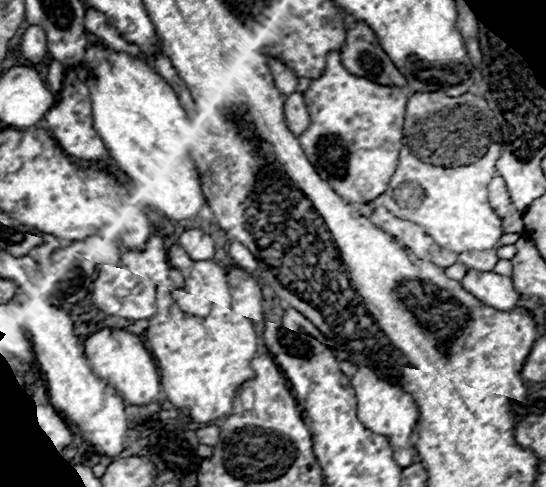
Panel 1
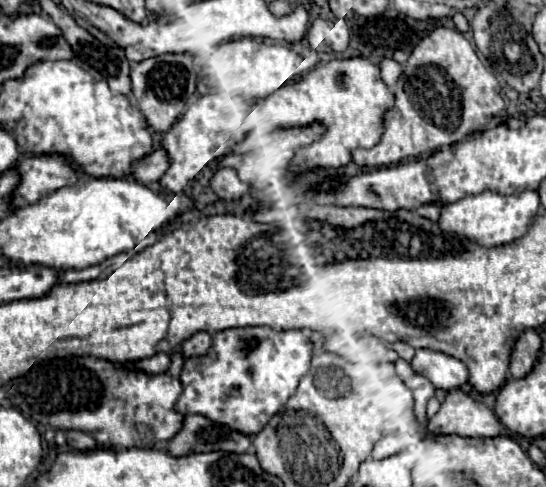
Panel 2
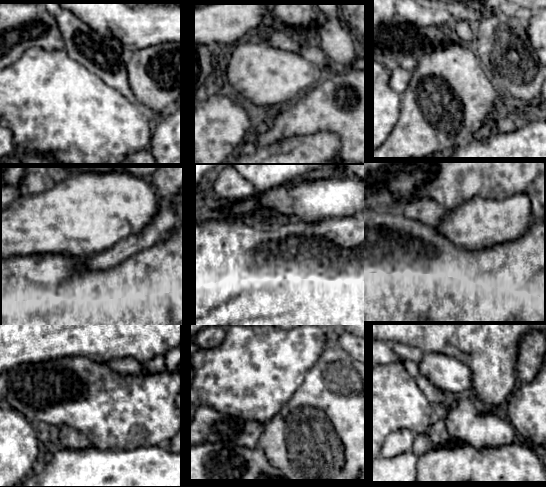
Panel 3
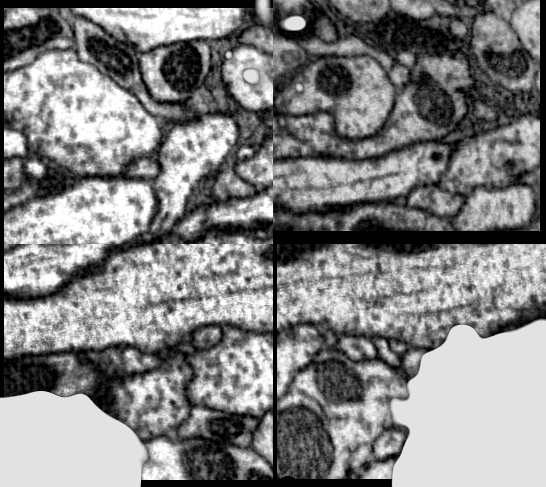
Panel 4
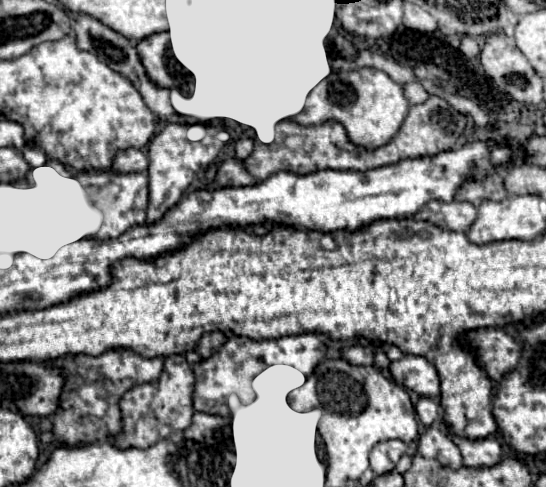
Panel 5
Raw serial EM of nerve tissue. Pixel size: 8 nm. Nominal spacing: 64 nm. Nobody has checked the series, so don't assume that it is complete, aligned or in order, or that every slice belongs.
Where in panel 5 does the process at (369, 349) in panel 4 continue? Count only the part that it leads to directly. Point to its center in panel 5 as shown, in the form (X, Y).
(355, 355)

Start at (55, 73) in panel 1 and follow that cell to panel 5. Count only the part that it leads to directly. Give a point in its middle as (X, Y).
(34, 157)

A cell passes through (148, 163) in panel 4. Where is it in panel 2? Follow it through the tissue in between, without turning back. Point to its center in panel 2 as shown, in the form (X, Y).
(151, 169)

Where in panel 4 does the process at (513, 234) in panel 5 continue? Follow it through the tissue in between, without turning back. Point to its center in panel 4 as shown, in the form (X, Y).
(487, 211)

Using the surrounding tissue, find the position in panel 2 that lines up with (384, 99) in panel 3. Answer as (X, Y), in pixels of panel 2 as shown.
(383, 94)

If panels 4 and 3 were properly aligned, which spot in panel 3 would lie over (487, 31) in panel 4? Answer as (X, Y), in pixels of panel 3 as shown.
(497, 38)

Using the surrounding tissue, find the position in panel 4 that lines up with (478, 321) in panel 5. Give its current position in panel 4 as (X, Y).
(482, 313)

